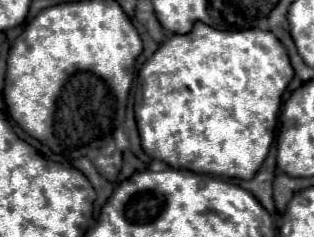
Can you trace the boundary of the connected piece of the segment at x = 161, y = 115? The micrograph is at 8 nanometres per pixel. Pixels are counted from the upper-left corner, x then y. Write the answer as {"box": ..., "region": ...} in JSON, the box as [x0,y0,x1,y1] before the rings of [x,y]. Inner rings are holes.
{"box":[135,22,294,180],"region":[[[197,22],[189,34],[175,34],[139,70],[139,90],[135,94],[135,118],[143,150],[171,168],[197,174],[249,180],[255,176],[275,139],[275,126],[281,110],[281,96],[294,77],[285,46],[273,32],[215,30]]]}

